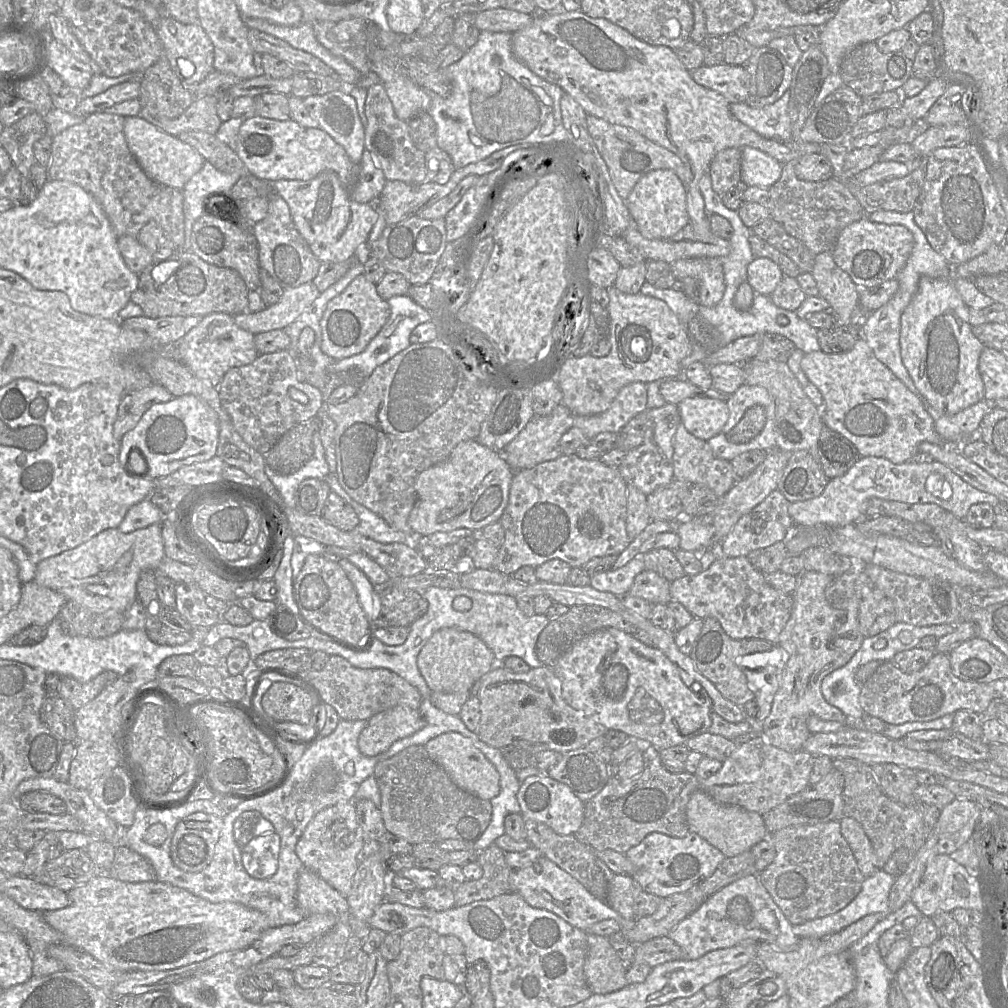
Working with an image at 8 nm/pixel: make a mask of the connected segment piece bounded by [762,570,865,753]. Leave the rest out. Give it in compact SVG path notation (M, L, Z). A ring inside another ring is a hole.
M804 570L796 576L792 613L779 638L779 645L788 653L788 661L771 711L762 721L762 736L768 743L787 752L801 751L811 736L807 728L809 716L816 715L822 720L840 723L849 720L840 709L829 704L821 692L824 677L846 665L865 638L859 629L857 597L847 599L839 593L831 593L830 603L827 600L825 591L835 579L834 575L813 570Z

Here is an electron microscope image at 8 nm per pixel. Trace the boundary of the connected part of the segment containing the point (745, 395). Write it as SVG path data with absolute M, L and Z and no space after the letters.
M742 384L733 394L727 396L729 418L722 428L722 433L729 433L740 421L744 413L752 406L759 405L765 409L772 398L768 391L756 385Z

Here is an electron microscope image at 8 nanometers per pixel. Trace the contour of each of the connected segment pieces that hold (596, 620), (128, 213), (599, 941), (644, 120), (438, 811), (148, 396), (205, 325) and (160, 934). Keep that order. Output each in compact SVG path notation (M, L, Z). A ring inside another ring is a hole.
M596 605L572 606L567 613L550 620L548 625L539 634L535 646L536 656L543 666L553 669L559 658L574 643L595 631L606 628L616 628L628 634L635 633L635 626L612 610Z
M95 112L88 115L82 123L54 136L51 162L46 168L48 178L77 184L92 194L103 208L118 238L124 235L137 237L140 229L147 222L154 220L160 225L166 238L172 242L175 252L191 251L183 250L185 225L182 190L156 183L148 178L128 147L123 131L124 121L125 117L118 114Z
M587 934L584 976L592 994L607 994L627 986L627 969L608 937Z
M581 10L535 12L534 20L512 33L512 52L536 75L556 84L572 96L587 115L615 125L632 128L652 142L675 153L685 167L699 181L709 171L715 155L730 147L751 146L782 164L797 157L784 142L765 138L737 120L730 111L730 103L720 93L697 84L676 52L667 46L650 45L624 28L605 18L593 18Z
M422 745L410 746L395 756L380 761L373 775L380 790L380 811L387 832L413 845L424 842L437 843L446 839L475 844L490 824L492 818L490 800L480 799L459 788L447 772L431 759Z
M158 383L126 392L118 406L117 418L113 428L114 437L121 440L125 433L136 426L142 415L152 405L167 402L172 398L171 392Z
M224 312L204 316L176 344L156 345L156 348L164 348L167 352L165 355L181 361L197 377L207 380L215 387L218 387L231 367L250 364L259 355L254 344L254 334L240 328L233 315Z
M99 875L90 881L71 889L67 894L69 897L69 905L63 909L43 912L45 921L59 933L62 943L84 951L111 969L121 972L172 970L195 962L200 962L221 952L245 948L251 945L264 931L270 928L266 916L258 910L250 909L235 902L212 903L193 895L185 889L158 880L129 883L117 880L110 875Z

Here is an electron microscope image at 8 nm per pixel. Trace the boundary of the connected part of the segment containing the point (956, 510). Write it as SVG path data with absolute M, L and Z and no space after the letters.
M867 456L860 457L844 475L830 479L820 496L790 503L788 512L796 527L843 527L867 517L865 501L873 497L910 504L937 504L964 520L972 505L984 502L994 507L1000 502L996 496L971 486L938 461L911 460L894 464L886 458Z

